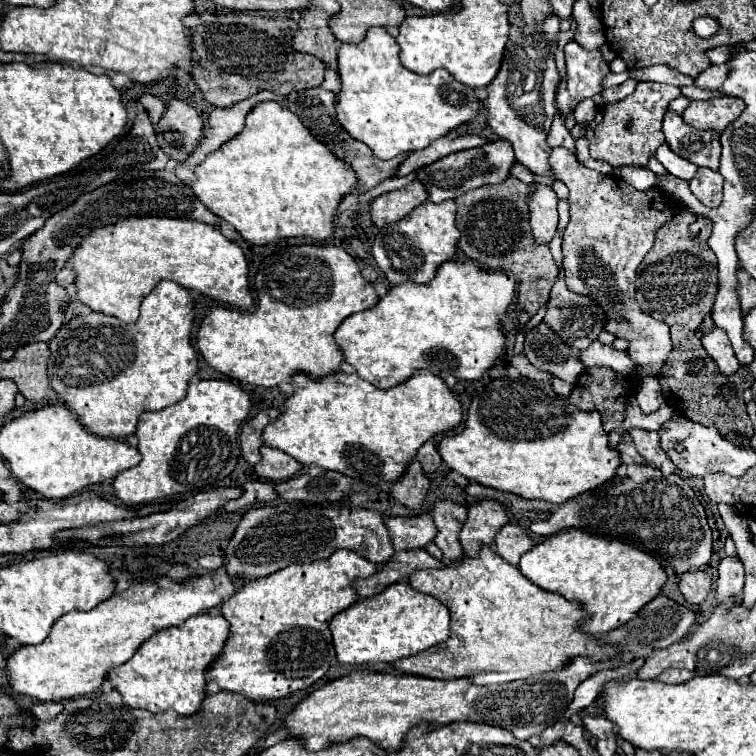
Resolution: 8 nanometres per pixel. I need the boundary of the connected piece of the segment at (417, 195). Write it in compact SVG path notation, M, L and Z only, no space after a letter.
M414 180L412 184L408 184L402 190L394 190L394 192L374 198L372 208L370 208L372 222L378 228L398 222L398 220L406 218L416 206L424 204L426 200L428 200L428 192L426 192L424 184L420 180Z

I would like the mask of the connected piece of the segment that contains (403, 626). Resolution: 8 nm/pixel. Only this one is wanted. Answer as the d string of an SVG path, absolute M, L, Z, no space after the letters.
M398 582L336 614L330 622L330 632L342 664L392 664L446 642L450 636L450 614L434 596L422 594L406 582Z

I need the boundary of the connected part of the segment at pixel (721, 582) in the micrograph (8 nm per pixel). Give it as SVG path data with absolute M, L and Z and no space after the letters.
M726 556L718 566L718 588L714 604L732 606L732 598L738 598L744 588L744 566L738 556Z

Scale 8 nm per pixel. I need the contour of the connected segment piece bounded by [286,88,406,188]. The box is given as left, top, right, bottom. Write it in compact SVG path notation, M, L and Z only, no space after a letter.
M312 88L312 90L302 90L302 92L292 92L286 100L286 108L292 110L294 114L298 114L298 118L310 128L310 132L320 138L320 142L324 142L338 158L344 158L346 162L352 164L352 168L356 170L358 180L362 182L364 188L374 188L378 186L382 180L392 178L396 174L398 164L406 158L406 154L400 158L392 158L388 162L380 162L378 158L374 158L372 150L368 150L368 146L364 146L362 142L356 142L338 122L336 118L336 94L322 90L322 88Z

